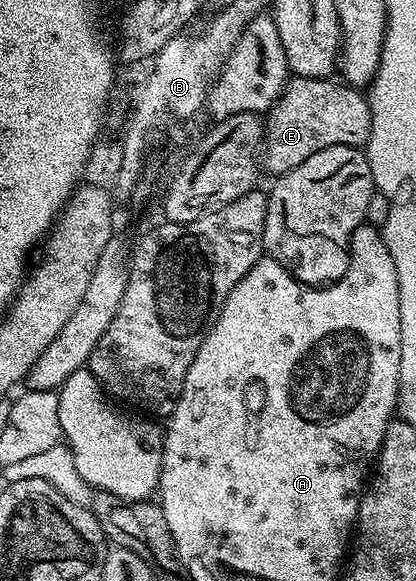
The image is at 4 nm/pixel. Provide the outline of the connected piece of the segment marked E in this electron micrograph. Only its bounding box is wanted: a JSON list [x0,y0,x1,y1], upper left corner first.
[262,78,372,177]

